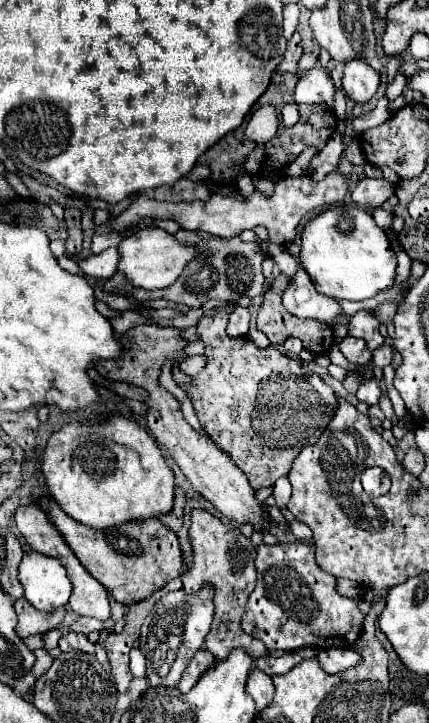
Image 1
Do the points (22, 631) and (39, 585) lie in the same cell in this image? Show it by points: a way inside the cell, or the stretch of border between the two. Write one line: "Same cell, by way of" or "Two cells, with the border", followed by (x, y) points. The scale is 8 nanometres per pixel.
Two cells, with the border (24, 598), (36, 610), (47, 613), (52, 613), (61, 607), (66, 608)

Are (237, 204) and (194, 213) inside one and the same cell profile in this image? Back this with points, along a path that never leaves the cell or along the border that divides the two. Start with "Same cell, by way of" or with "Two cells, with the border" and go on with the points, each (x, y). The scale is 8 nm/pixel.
Same cell, by way of (218, 218)

